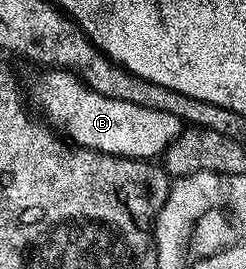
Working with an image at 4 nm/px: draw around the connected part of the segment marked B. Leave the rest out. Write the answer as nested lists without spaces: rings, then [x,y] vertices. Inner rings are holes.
[[[49,70],[44,74],[45,80],[37,84],[37,104],[45,111],[44,119],[78,148],[149,162],[160,157],[183,130],[181,120],[173,114],[147,110],[147,106],[135,106],[135,102],[119,102],[119,98],[103,98],[72,73]]]

